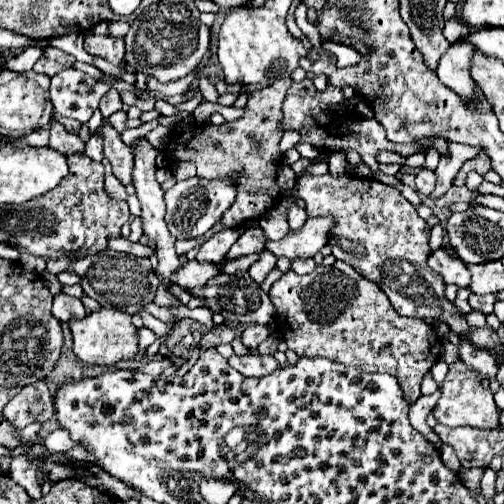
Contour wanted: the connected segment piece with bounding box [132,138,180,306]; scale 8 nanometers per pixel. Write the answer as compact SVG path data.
M140 138L136 142L132 182L136 186L136 196L142 204L142 216L140 218L142 218L142 224L144 224L144 234L154 242L154 246L158 250L158 276L162 278L162 284L158 288L158 296L154 298L154 304L158 304L158 306L178 306L178 300L168 292L168 288L172 286L170 284L170 272L174 272L174 268L180 266L180 258L174 250L176 238L170 236L170 232L166 228L166 222L164 222L164 192L162 192L162 188L160 188L160 184L156 182L156 176L154 176L156 174L156 164L154 164L156 154L158 154L158 150L152 144L148 144L146 138Z

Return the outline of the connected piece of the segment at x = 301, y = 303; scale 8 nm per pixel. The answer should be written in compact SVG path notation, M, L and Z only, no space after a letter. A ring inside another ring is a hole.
M336 260L334 266L316 266L310 274L284 274L270 290L270 300L276 306L276 330L282 340L298 356L322 356L344 364L348 368L360 368L366 372L388 372L398 378L398 384L404 392L408 404L414 404L420 398L420 380L438 360L438 354L432 350L432 326L418 318L404 318L394 312L392 304L386 300L386 294L370 280L358 276L350 264Z

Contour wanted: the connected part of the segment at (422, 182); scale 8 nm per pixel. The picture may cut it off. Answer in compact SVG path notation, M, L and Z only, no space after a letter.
M422 168L422 170L416 174L416 192L428 196L432 190L434 190L434 172Z

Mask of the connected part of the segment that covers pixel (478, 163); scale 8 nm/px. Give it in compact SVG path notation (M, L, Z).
M480 152L476 158L468 160L468 162L460 168L458 176L454 178L454 184L456 184L456 186L462 186L466 174L468 174L470 170L474 170L474 172L478 172L478 174L486 174L486 172L490 170L490 158L488 158L488 154L486 154L486 152Z

